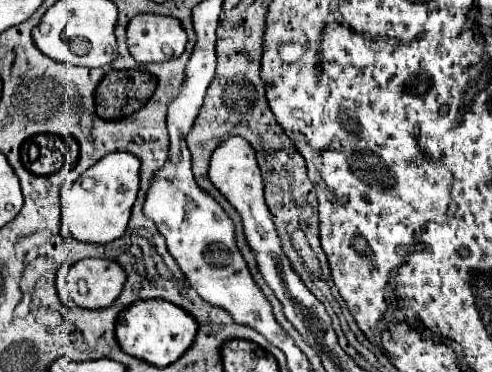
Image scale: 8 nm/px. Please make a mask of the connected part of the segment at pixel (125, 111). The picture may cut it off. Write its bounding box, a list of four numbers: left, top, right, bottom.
[94,67,156,121]

